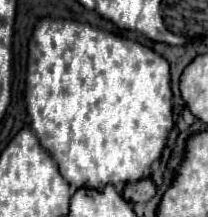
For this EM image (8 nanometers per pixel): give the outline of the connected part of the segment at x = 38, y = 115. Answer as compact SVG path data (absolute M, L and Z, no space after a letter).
M43 18L35 26L29 42L25 84L31 128L41 146L57 162L63 178L75 188L101 190L107 184L117 188L119 184L139 182L141 178L147 178L151 164L159 160L167 148L173 130L169 62L139 42L75 20Z

